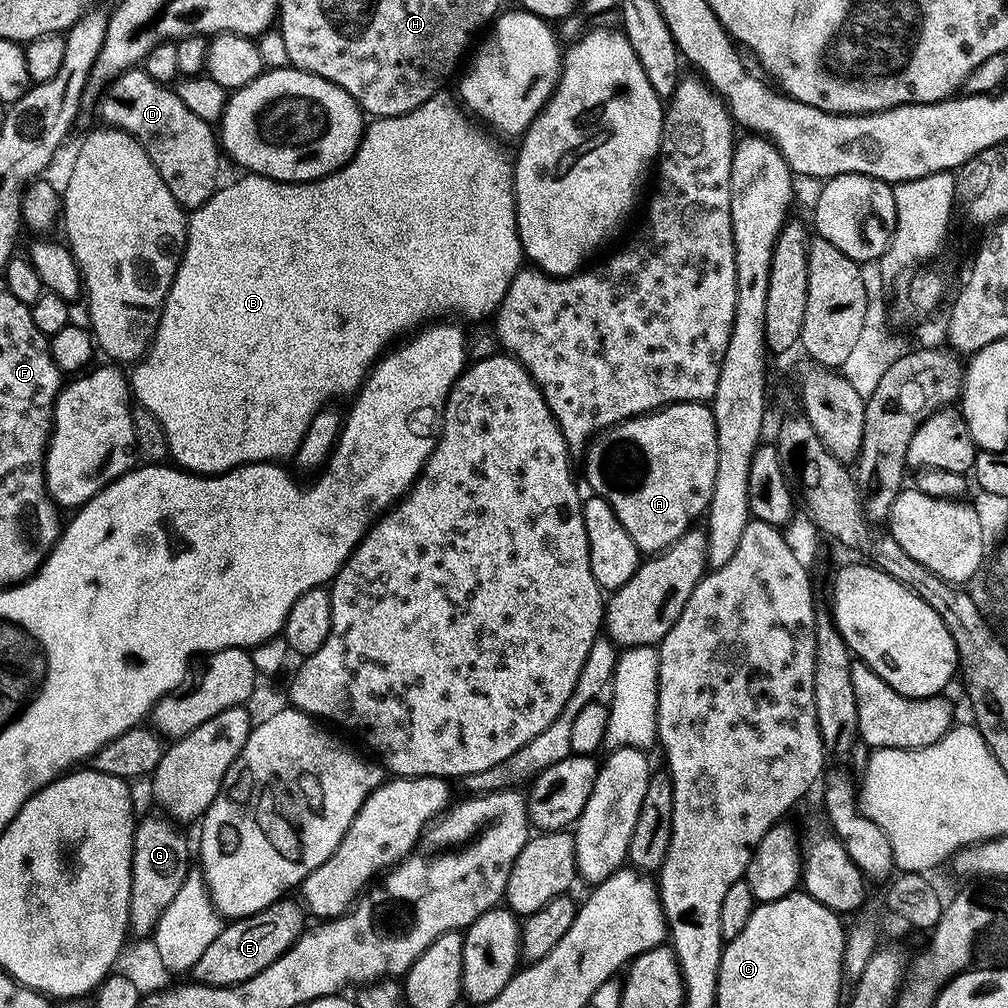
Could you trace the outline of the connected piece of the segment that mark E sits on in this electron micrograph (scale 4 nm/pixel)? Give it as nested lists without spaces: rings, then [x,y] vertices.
[[[292,898],[277,900],[258,914],[225,923],[214,942],[210,942],[198,962],[194,962],[191,979],[197,984],[221,988],[246,982],[246,978],[254,978],[254,974],[262,974],[262,970],[266,970],[270,962],[278,962],[278,958],[282,958],[282,954],[286,954],[300,933],[305,931],[305,909],[297,901],[296,904]]]

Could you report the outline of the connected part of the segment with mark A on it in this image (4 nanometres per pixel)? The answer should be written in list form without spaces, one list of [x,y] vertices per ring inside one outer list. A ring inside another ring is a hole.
[[[689,402],[686,404],[665,404],[664,407],[650,412],[646,416],[631,416],[629,420],[623,420],[621,424],[616,424],[613,428],[605,428],[589,443],[586,451],[583,453],[584,476],[588,479],[588,484],[592,487],[591,491],[597,496],[601,496],[608,505],[618,514],[618,522],[630,534],[630,538],[636,543],[637,548],[644,554],[655,554],[664,551],[671,546],[678,538],[682,538],[688,533],[688,529],[693,527],[696,520],[705,515],[708,511],[708,504],[711,502],[714,480],[716,478],[717,464],[717,430],[715,418],[709,405],[704,402]]]

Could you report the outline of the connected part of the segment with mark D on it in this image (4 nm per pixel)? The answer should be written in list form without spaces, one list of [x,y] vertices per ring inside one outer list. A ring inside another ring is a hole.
[[[137,66],[135,68],[129,68],[128,71],[120,73],[107,88],[103,89],[102,95],[104,96],[100,100],[100,116],[105,125],[110,128],[120,128],[124,132],[129,132],[131,136],[136,138],[139,144],[144,147],[146,154],[150,154],[150,162],[154,162],[154,170],[158,170],[158,174],[162,174],[162,182],[166,182],[166,187],[170,189],[170,194],[174,194],[174,198],[179,202],[181,208],[185,210],[195,210],[201,208],[213,194],[215,194],[218,187],[218,181],[216,179],[220,176],[220,156],[222,160],[222,149],[218,143],[218,132],[211,123],[204,121],[202,118],[194,114],[193,110],[190,110],[178,93],[171,87],[159,84],[154,78],[150,78],[150,74],[144,72],[143,67]]]

